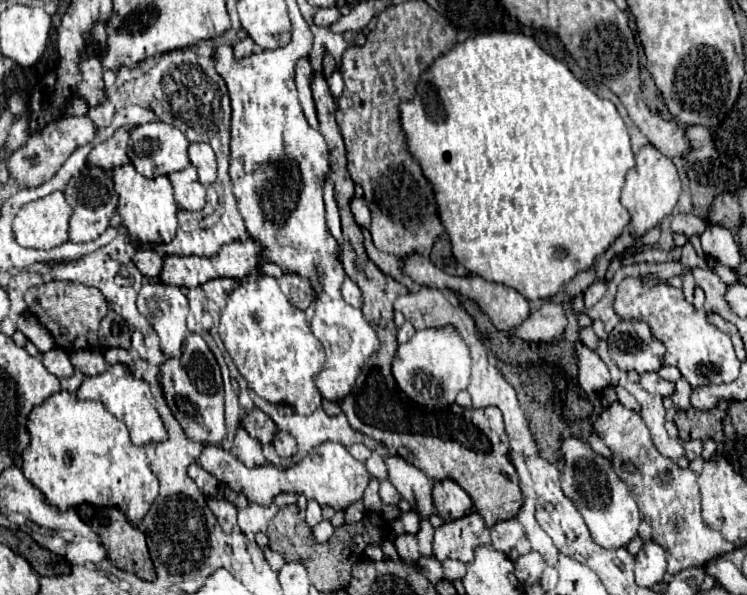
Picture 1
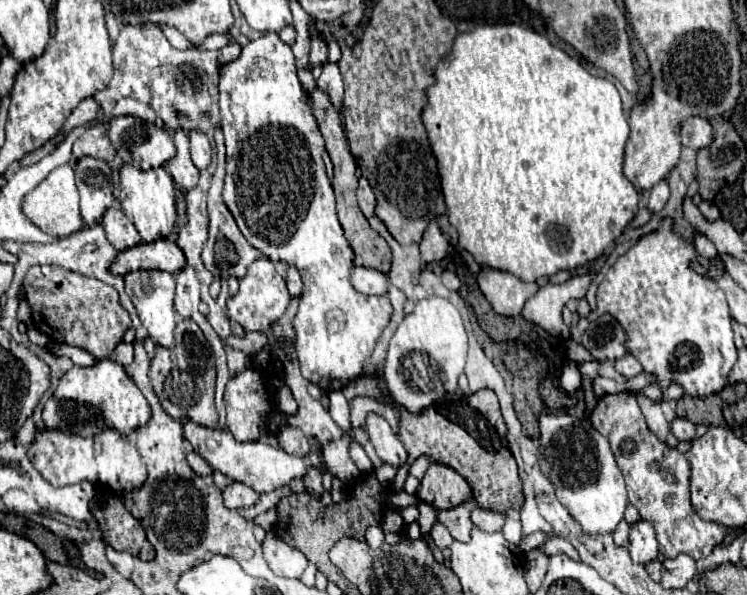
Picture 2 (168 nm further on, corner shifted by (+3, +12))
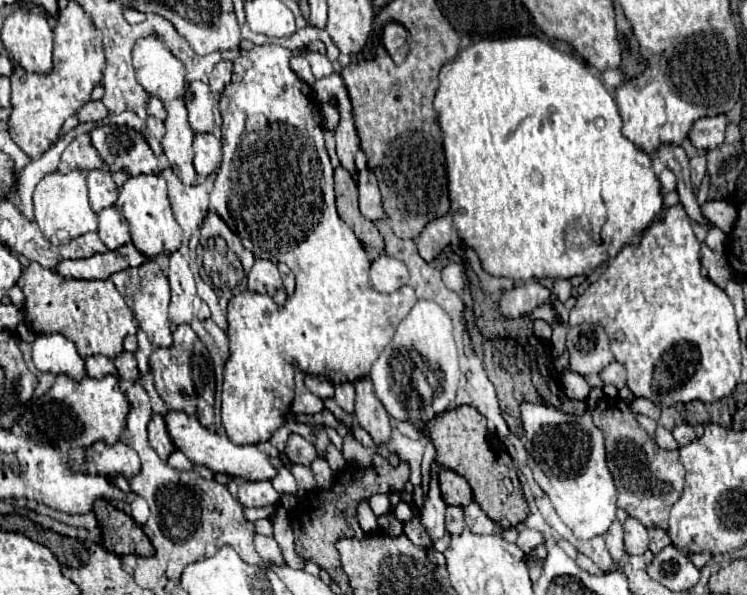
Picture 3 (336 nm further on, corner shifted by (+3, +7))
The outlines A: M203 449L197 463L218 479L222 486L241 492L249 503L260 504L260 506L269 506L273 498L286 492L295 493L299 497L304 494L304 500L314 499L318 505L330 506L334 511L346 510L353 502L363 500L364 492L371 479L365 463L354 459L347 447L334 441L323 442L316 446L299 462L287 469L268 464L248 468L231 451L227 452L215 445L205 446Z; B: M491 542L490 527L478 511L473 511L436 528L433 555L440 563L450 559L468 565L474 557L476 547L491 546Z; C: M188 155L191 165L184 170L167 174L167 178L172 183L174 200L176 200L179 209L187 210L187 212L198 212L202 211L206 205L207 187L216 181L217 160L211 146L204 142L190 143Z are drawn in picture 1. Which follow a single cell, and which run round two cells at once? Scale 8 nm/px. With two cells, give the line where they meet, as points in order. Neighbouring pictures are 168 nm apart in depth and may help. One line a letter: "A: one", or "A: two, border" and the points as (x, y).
A: one
B: one
C: two, border (191, 165), (195, 167), (198, 180), (206, 187)

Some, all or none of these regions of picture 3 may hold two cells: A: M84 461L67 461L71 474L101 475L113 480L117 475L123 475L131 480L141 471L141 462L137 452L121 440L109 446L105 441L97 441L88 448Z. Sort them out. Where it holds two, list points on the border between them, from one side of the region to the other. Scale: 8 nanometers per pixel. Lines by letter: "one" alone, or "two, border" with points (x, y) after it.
A: one

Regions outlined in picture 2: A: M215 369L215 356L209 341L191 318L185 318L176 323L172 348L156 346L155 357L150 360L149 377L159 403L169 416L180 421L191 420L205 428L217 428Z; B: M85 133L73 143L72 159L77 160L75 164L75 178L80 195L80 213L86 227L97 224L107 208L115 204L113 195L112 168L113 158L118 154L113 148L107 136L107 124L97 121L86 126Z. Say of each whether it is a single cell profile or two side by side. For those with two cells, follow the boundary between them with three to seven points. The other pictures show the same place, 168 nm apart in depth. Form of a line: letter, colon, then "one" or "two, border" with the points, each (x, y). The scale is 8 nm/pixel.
A: one
B: two, border (77, 160), (88, 155), (103, 159), (110, 164)

